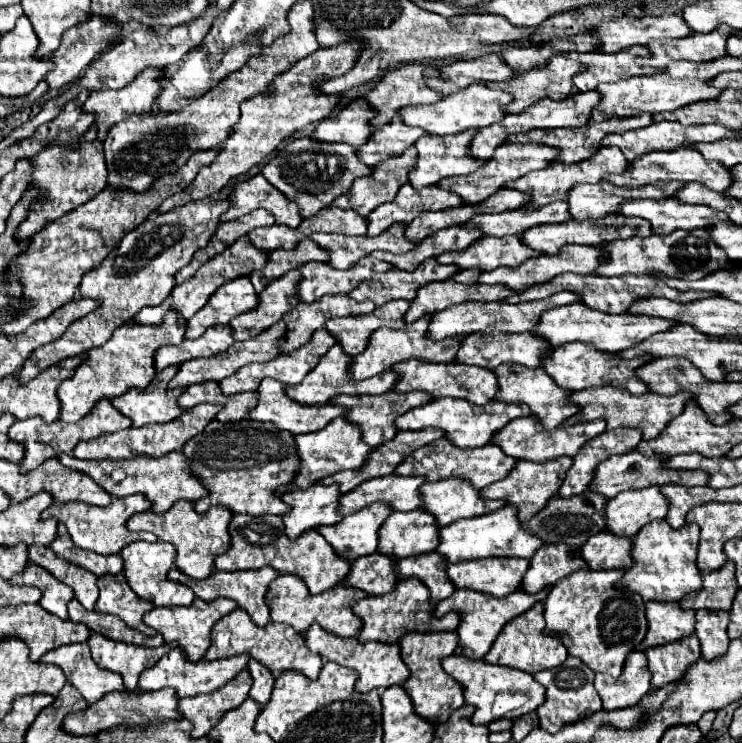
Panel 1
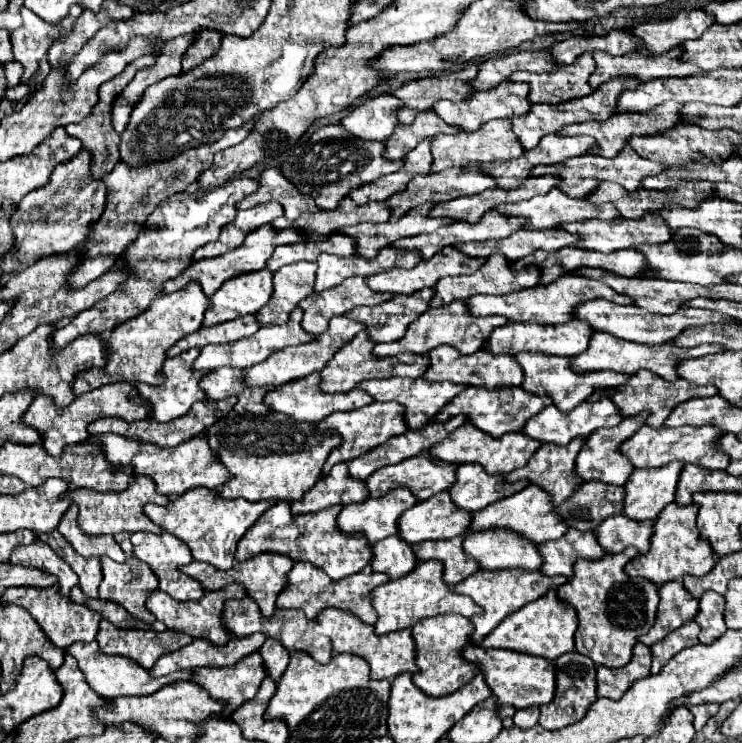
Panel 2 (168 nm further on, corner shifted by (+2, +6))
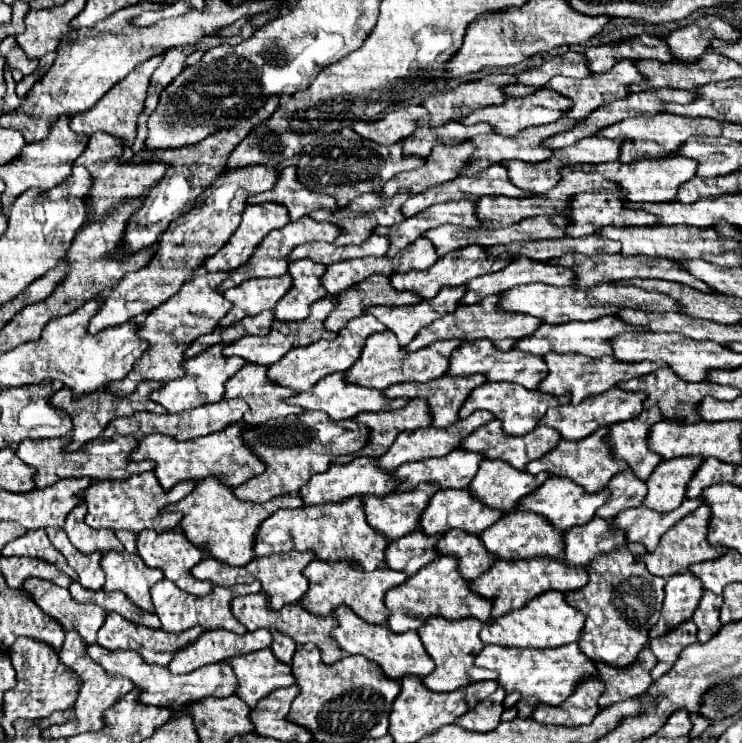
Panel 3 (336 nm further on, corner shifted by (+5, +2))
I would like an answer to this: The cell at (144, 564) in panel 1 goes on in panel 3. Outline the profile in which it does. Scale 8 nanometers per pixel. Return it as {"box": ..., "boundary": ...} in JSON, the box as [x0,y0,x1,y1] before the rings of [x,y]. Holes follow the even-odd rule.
{"box":[136,530,212,596],"boundary":[[[142,530],[136,538],[136,548],[146,566],[160,568],[164,572],[164,578],[172,580],[180,590],[184,590],[192,596],[208,596],[212,592],[212,586],[208,586],[208,582],[196,582],[196,578],[192,578],[190,570],[204,558],[204,554],[200,554],[200,550],[196,550],[196,546],[192,546],[184,538],[184,534],[180,534],[180,530],[178,532],[168,530],[162,534],[158,534],[154,530]]]}

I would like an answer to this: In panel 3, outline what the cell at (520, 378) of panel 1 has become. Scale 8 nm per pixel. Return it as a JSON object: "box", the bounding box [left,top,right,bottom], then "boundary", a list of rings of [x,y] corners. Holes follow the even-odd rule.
{"box":[538,352,634,404],"boundary":[[[550,352],[544,356],[544,362],[548,366],[546,378],[538,384],[538,390],[544,394],[552,396],[566,396],[570,394],[570,404],[578,404],[588,396],[596,396],[600,392],[606,392],[614,388],[618,382],[634,378],[634,368],[624,366],[624,362],[612,362],[612,358],[602,356],[602,358],[588,358],[582,354],[556,354]]]}

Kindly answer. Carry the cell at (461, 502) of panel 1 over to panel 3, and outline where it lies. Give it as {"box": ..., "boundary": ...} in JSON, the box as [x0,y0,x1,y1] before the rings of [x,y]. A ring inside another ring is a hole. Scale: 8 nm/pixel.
{"box":[468,460,548,512],"boundary":[[[482,460],[474,480],[468,486],[468,492],[472,494],[472,498],[490,508],[512,512],[518,500],[534,492],[546,478],[548,474],[544,472],[532,476],[522,470],[512,470],[504,462]]]}

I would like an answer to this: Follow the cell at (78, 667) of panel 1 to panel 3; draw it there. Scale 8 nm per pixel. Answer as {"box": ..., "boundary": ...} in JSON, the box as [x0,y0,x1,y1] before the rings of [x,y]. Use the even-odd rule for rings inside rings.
{"box":[86,644,236,708],"boundary":[[[92,644],[86,648],[88,656],[100,664],[110,676],[124,676],[128,678],[136,690],[140,690],[138,694],[138,702],[140,704],[150,704],[150,706],[170,706],[170,708],[182,708],[188,702],[196,702],[200,698],[206,696],[230,696],[234,694],[236,688],[236,676],[232,674],[232,670],[228,670],[228,666],[224,664],[212,664],[212,666],[202,666],[200,670],[194,670],[190,674],[184,676],[174,676],[168,672],[168,668],[162,666],[152,666],[146,664],[138,654],[132,652],[124,652],[124,650],[104,650],[98,644]]]}

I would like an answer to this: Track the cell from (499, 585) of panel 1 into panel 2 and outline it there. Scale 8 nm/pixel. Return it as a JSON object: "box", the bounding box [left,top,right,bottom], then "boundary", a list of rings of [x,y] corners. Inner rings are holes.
{"box":[463,530,541,570],"boundary":[[[483,530],[483,534],[467,534],[463,548],[469,556],[477,558],[481,568],[485,570],[509,570],[509,568],[523,568],[523,570],[539,570],[541,560],[539,548],[535,542],[527,542],[527,538],[519,538],[519,534],[511,534],[509,530]]]}

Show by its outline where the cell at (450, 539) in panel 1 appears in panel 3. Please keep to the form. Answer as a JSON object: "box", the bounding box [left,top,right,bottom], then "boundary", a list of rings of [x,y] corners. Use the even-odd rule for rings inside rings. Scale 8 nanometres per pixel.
{"box":[516,478,608,532],"boundary":[[[548,478],[538,490],[530,492],[528,496],[524,496],[516,510],[522,510],[522,512],[534,512],[542,518],[546,518],[556,530],[564,532],[572,526],[580,526],[580,524],[586,524],[594,518],[596,510],[608,500],[608,492],[602,490],[602,492],[596,492],[596,494],[588,494],[584,492],[580,486],[576,486],[572,480],[552,480]]]}

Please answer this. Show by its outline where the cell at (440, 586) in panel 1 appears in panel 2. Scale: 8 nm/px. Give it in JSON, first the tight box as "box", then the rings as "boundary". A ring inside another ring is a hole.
{"box":[415,536,479,586],"boundary":[[[463,536],[459,538],[449,538],[449,540],[431,540],[431,542],[421,542],[415,546],[415,554],[419,560],[427,558],[437,558],[445,564],[445,582],[449,586],[459,584],[467,576],[475,574],[479,570],[479,562],[475,558],[467,558],[463,554]]]}

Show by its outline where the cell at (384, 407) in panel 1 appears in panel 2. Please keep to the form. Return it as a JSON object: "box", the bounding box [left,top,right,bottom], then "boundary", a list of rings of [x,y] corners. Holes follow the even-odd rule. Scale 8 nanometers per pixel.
{"box":[359,376,465,430],"boundary":[[[391,376],[385,380],[365,380],[359,384],[359,388],[367,390],[377,402],[399,402],[405,406],[405,420],[407,426],[411,430],[419,430],[427,424],[431,424],[431,418],[435,418],[435,414],[447,404],[451,402],[459,392],[463,392],[465,388],[455,384],[455,382],[427,382],[425,378],[401,378],[401,376]]]}

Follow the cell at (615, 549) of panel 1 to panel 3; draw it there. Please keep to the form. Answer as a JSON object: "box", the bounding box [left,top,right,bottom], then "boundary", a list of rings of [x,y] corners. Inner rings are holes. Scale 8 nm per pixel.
{"box":[610,498,702,552],"boundary":[[[702,498],[684,500],[682,506],[678,506],[676,510],[672,510],[668,514],[652,514],[652,510],[644,510],[644,506],[640,506],[640,508],[620,512],[612,520],[610,526],[614,530],[624,532],[628,544],[630,542],[640,542],[640,544],[646,546],[646,552],[652,552],[658,546],[660,536],[672,524],[676,524],[680,518],[684,518],[688,512],[696,510],[700,504],[702,504]]]}

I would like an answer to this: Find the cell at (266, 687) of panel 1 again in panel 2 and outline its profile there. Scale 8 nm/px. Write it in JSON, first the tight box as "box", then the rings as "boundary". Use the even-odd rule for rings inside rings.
{"box":[259,638,291,680],"boundary":[[[267,638],[259,652],[261,652],[263,660],[265,660],[265,668],[269,672],[269,678],[279,680],[281,674],[285,672],[287,664],[289,664],[291,652],[281,642],[275,642],[275,638]]]}

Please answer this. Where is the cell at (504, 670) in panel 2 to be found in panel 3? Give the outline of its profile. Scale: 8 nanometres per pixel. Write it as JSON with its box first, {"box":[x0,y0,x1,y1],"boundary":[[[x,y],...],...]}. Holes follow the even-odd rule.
{"box":[474,642,596,706],"boundary":[[[576,642],[560,646],[556,650],[512,650],[500,646],[484,646],[474,664],[482,668],[494,668],[498,672],[498,684],[508,694],[518,692],[522,698],[534,696],[550,706],[558,706],[560,702],[564,702],[584,676],[596,674],[594,662],[580,652]]]}

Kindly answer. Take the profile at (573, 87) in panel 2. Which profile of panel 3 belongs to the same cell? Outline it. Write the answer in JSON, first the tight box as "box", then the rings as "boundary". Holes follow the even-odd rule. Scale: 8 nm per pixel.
{"box":[546,60,642,120],"boundary":[[[620,60],[616,62],[616,66],[610,70],[610,72],[602,72],[602,74],[590,74],[586,78],[578,78],[578,80],[570,80],[570,78],[562,78],[562,76],[556,76],[552,78],[546,88],[550,90],[556,90],[558,94],[562,94],[564,98],[572,100],[572,108],[568,108],[568,112],[564,116],[568,118],[574,118],[574,120],[582,120],[586,118],[592,110],[596,110],[596,106],[604,104],[604,102],[612,102],[612,100],[618,100],[618,98],[624,98],[628,94],[628,86],[632,82],[640,82],[642,76],[640,72],[636,70],[636,66],[630,62],[630,60]]]}

